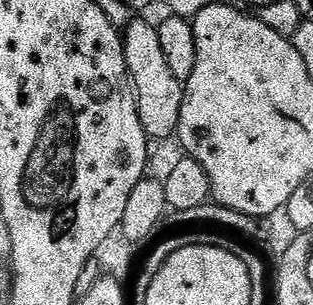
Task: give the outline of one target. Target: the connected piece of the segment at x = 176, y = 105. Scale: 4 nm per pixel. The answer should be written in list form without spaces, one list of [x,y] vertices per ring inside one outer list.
[[[131,19],[126,22],[121,30],[122,46],[124,47],[124,59],[130,72],[130,83],[134,87],[134,99],[138,102],[138,114],[140,123],[144,127],[147,138],[162,141],[165,137],[173,138],[178,132],[180,123],[180,107],[182,106],[182,94],[184,92],[183,82],[172,75],[172,70],[168,67],[168,62],[164,60],[164,51],[160,47],[160,35],[157,24],[149,25],[146,21]]]

